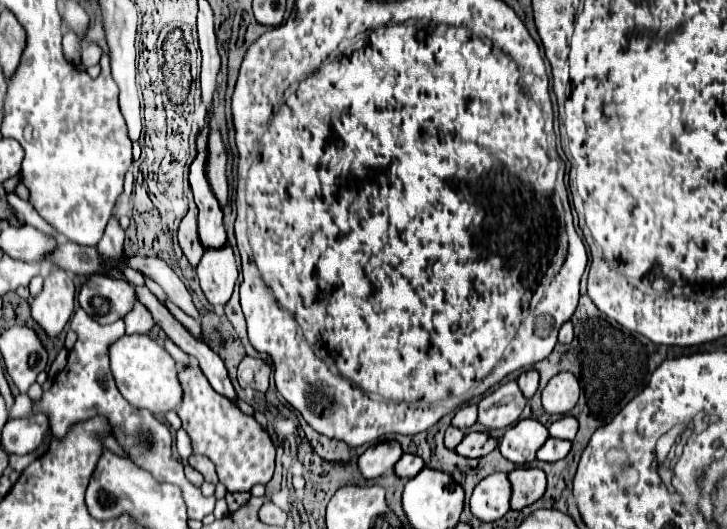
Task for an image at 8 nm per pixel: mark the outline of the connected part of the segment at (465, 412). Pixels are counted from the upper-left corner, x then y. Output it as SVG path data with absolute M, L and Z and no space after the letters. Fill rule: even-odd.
M468 405L464 409L460 409L454 419L452 419L452 427L458 427L458 429L468 429L470 425L476 423L476 405Z

